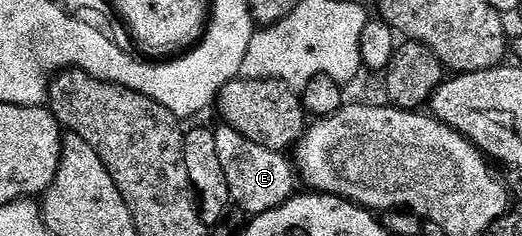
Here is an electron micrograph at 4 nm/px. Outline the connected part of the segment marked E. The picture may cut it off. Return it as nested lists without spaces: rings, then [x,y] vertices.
[[[231,126],[220,127],[215,130],[217,157],[221,159],[225,180],[229,180],[232,203],[244,214],[254,216],[288,202],[297,190],[297,170],[292,159],[286,153],[253,144],[253,140],[241,136],[241,132]]]

